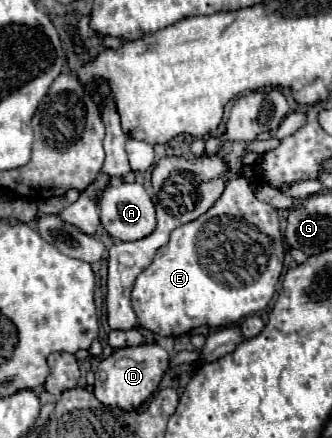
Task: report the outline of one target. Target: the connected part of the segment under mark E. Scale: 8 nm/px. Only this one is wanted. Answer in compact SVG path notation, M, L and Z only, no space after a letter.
M230 179L226 183L226 191L220 195L218 203L206 211L206 215L176 227L170 233L170 241L156 251L152 263L134 281L132 305L144 329L166 337L176 337L202 325L214 329L230 327L244 317L262 311L270 303L282 273L282 261L284 245L276 209L254 197L248 179Z

